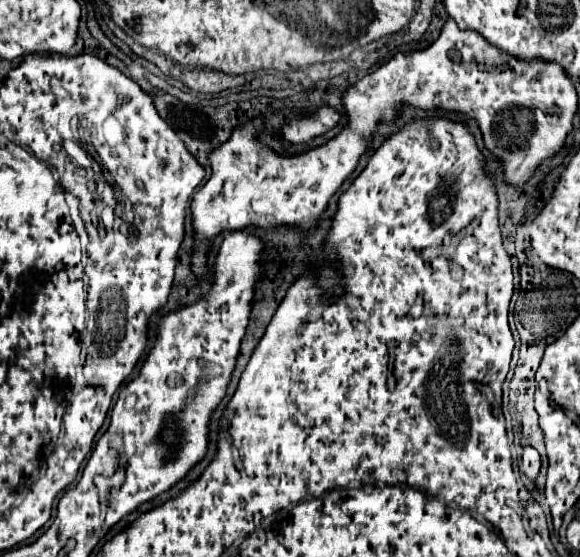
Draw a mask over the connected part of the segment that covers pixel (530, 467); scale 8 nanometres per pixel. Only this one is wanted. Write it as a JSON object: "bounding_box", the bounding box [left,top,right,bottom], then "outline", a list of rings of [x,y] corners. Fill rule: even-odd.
{"bounding_box":[522,446,540,480],"outline":[[[524,446],[524,452],[522,452],[522,472],[526,474],[528,480],[536,480],[538,474],[540,474],[540,454],[534,446]]]}

